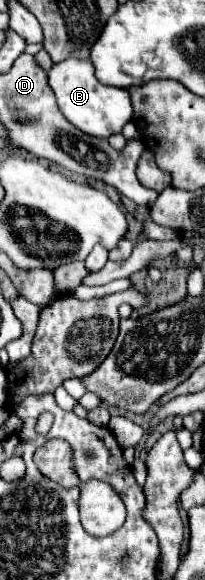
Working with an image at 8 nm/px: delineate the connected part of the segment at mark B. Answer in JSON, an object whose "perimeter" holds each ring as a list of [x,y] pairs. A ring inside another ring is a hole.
{"perimeter":[[[65,59],[61,63],[55,63],[49,73],[49,87],[53,89],[57,97],[57,105],[61,113],[67,117],[69,123],[73,123],[77,129],[91,133],[93,137],[107,139],[113,133],[119,133],[121,127],[133,117],[133,109],[129,105],[129,93],[119,87],[103,85],[93,75],[93,65],[89,59]]]}

